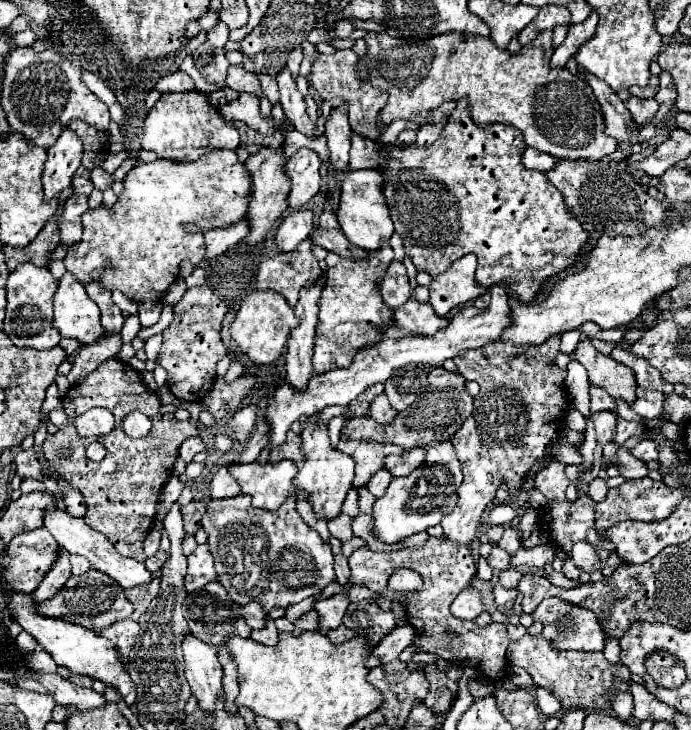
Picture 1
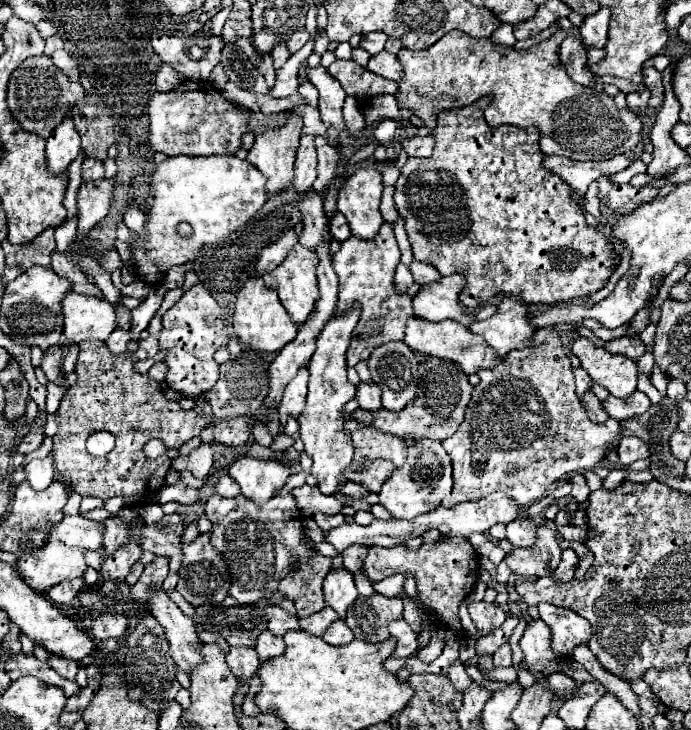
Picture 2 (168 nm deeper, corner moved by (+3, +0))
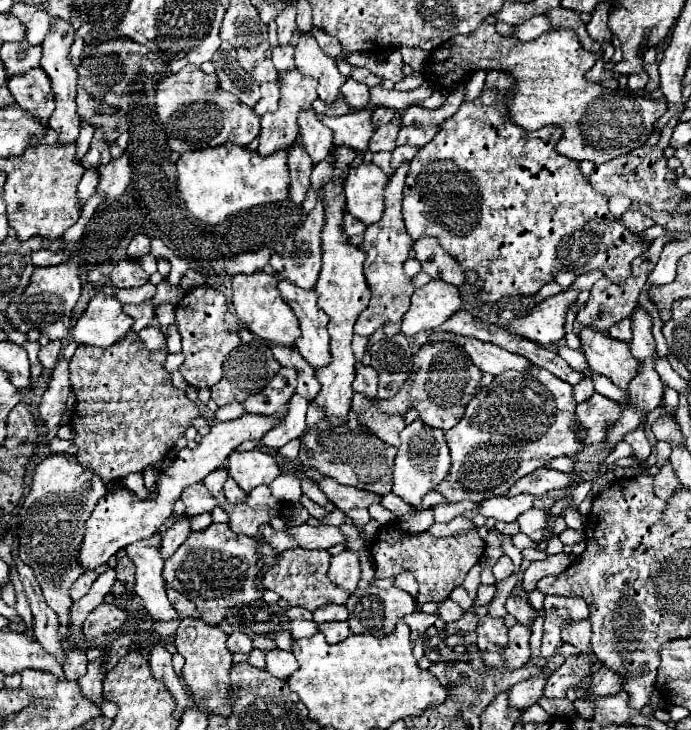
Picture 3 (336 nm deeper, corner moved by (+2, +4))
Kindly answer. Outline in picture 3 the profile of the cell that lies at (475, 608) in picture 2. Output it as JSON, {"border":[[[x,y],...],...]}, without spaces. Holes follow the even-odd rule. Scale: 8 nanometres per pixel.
{"border":[[[481,616],[477,624],[477,646],[483,652],[501,652],[505,644],[509,644],[507,638],[507,626],[503,624],[503,618],[491,618],[491,616]]]}

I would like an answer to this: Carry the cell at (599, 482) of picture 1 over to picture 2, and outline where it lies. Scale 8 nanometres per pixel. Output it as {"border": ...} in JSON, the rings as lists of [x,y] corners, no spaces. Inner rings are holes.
{"border":[[[572,474],[570,476],[570,482],[572,482],[572,492],[570,492],[570,496],[574,498],[574,500],[578,500],[578,502],[584,502],[588,496],[590,496],[590,488],[588,488],[588,484],[586,484],[586,478],[582,476],[582,474]]]}

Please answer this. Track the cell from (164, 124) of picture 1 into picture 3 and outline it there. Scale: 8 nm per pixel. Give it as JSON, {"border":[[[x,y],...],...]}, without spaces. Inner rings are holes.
{"border":[[[187,64],[173,76],[163,78],[157,84],[157,116],[163,126],[167,126],[169,148],[177,154],[189,152],[193,148],[203,150],[209,146],[219,146],[229,142],[247,146],[259,134],[259,118],[247,104],[243,104],[231,92],[219,88],[215,74],[205,74],[201,68]]]}

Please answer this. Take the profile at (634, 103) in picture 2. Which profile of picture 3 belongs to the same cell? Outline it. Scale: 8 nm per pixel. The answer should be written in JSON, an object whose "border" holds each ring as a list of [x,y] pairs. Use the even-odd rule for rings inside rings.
{"border":[[[645,70],[629,76],[629,88],[631,88],[631,90],[639,92],[639,90],[645,88],[645,84],[647,84],[647,72],[645,72]]]}

